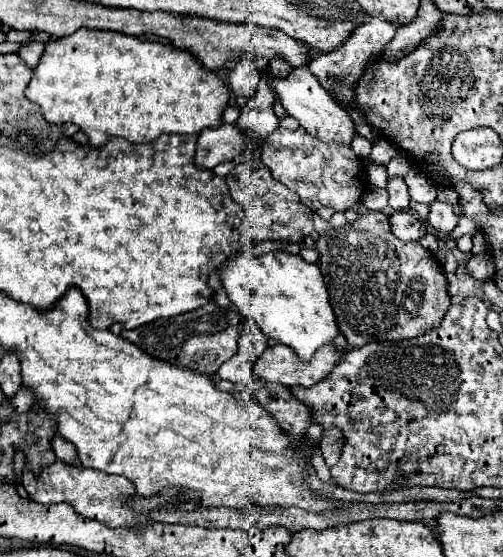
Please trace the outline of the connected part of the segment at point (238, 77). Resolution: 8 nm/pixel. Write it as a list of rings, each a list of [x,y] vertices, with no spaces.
[[[244,58],[236,66],[230,68],[228,86],[234,94],[250,98],[252,92],[256,92],[258,82],[260,82],[260,70],[258,70],[254,58]]]

